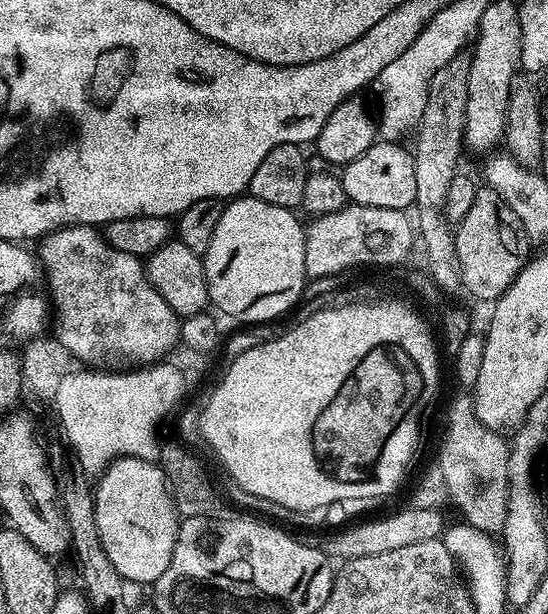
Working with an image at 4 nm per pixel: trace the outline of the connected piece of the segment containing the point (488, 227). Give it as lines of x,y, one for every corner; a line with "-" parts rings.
490,187
476,188
473,207
454,226
453,236
458,280
479,301
498,301
529,260
529,240
521,219
497,190

